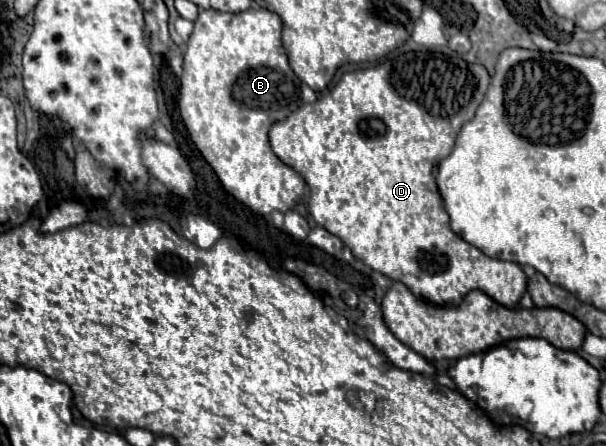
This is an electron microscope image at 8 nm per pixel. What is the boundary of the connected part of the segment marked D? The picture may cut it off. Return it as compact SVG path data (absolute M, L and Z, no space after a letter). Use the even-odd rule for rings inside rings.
M437 51L403 53L403 55L395 57L395 59L389 59L389 61L381 63L381 65L377 65L377 67L369 67L369 69L359 69L359 71L353 71L353 73L345 73L341 77L341 81L333 89L329 89L329 93L325 93L315 103L301 105L285 121L273 123L273 127L269 131L269 141L271 141L273 153L285 165L289 165L291 169L295 169L305 179L305 183L309 185L309 189L311 189L309 213L317 221L317 225L321 225L329 233L337 235L353 251L353 257L359 259L359 261L363 261L367 267L371 267L371 269L387 275L393 281L405 283L415 297L425 299L429 303L435 303L435 305L441 305L441 307L457 307L463 301L463 297L469 291L473 291L473 289L483 291L485 295L489 295L491 299L495 299L497 303L501 303L503 307L519 307L521 297L527 291L527 277L525 277L523 269L517 263L491 259L483 251L479 251L477 247L469 245L467 241L463 241L461 237L457 237L451 231L449 217L447 217L447 213L445 213L445 209L441 205L441 195L437 191L435 175L433 175L433 169L437 167L437 163L443 161L451 153L451 149L455 145L455 137L461 131L463 123L469 123L473 119L479 103L485 97L487 85L489 85L489 73L487 73L487 69L483 65L471 65L471 63L465 63L461 57L451 57L451 55L443 55L443 53L437 53Z

